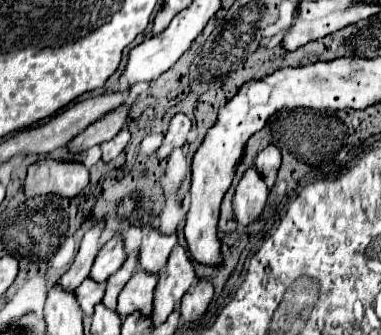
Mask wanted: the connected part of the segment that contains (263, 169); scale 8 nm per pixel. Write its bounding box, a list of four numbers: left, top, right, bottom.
[255,144,281,176]

